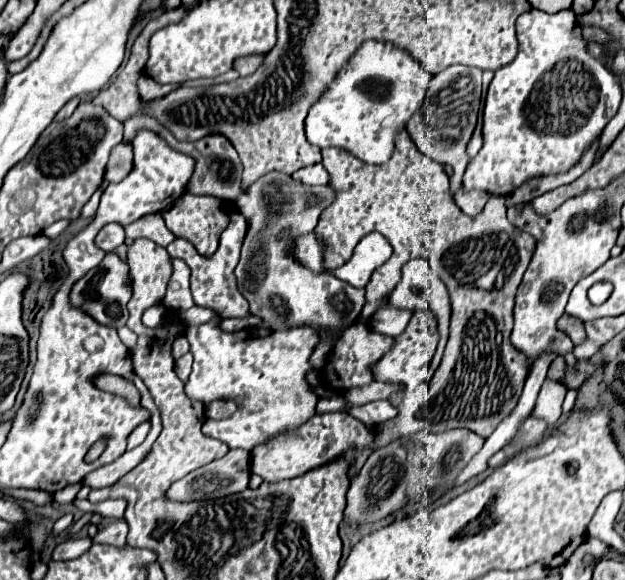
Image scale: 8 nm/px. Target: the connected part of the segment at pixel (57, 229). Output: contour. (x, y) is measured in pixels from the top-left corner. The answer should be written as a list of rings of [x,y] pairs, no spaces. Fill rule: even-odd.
[[[61,219],[49,226],[41,234],[47,235],[47,237],[54,239],[55,237],[60,235],[70,225],[70,223],[70,220]]]

